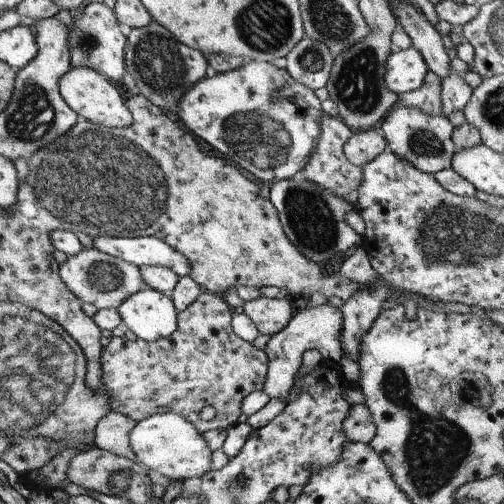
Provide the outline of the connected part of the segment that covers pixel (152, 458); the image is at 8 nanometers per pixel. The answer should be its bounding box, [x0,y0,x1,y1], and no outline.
[129,412,213,485]

